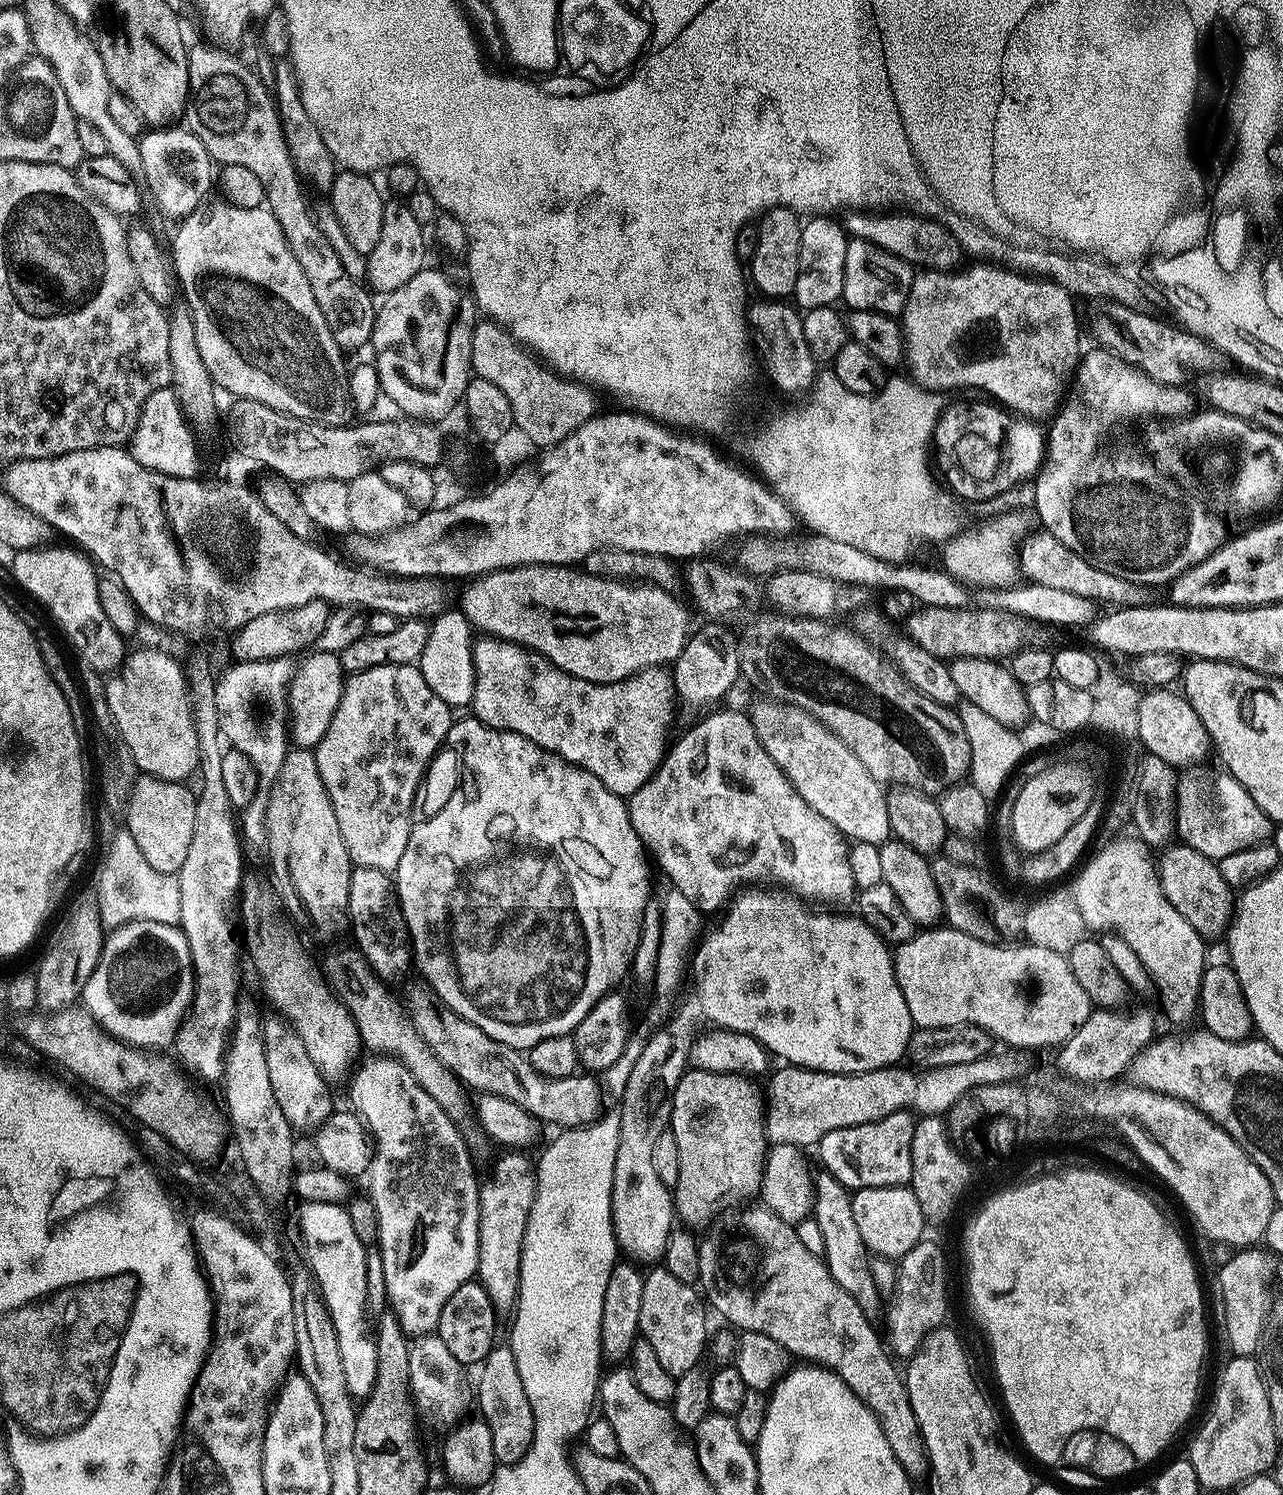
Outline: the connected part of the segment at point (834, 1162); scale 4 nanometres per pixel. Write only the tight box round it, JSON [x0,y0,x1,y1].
[818,1111,917,1188]

